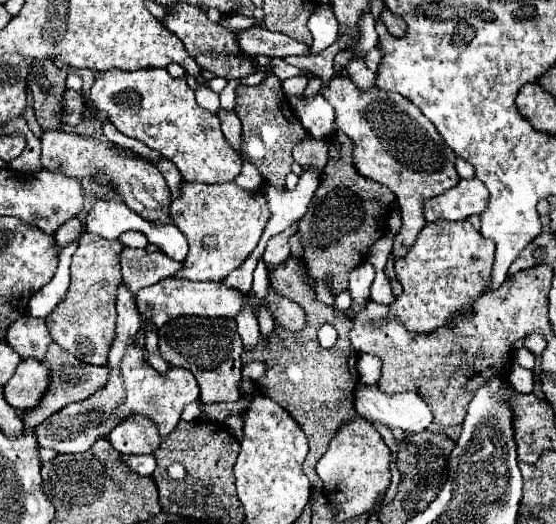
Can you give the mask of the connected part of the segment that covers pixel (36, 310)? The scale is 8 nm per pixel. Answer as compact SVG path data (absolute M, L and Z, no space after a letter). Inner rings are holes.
M77 241L61 251L55 277L47 287L43 287L41 291L37 291L37 295L31 297L29 307L27 307L29 315L47 317L55 309L55 305L63 299L63 295L69 289L69 263L71 263L71 255L75 253L75 249L77 249Z

